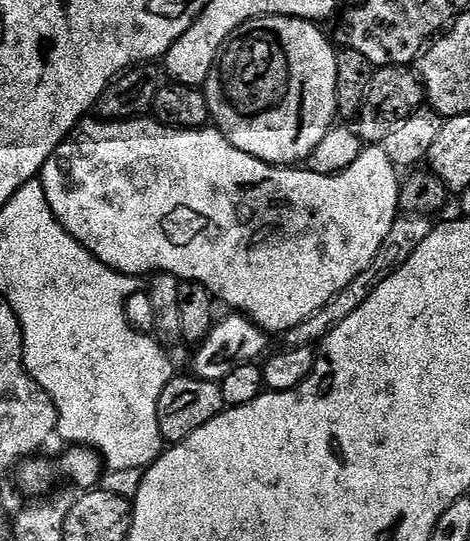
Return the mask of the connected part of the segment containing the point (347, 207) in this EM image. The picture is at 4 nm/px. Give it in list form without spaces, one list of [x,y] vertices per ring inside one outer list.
[[[87,118],[76,124],[74,132],[66,136],[57,146],[57,150],[45,162],[41,173],[45,186],[45,198],[49,198],[49,206],[53,214],[61,222],[61,226],[81,246],[85,246],[105,266],[123,272],[127,276],[147,278],[157,272],[168,272],[176,276],[180,282],[192,280],[205,286],[217,299],[225,299],[229,306],[238,310],[248,320],[259,325],[264,332],[286,334],[296,328],[309,314],[317,314],[329,298],[341,294],[357,274],[361,274],[377,258],[377,250],[381,250],[381,242],[389,230],[393,230],[393,222],[400,215],[399,186],[401,176],[389,162],[389,154],[381,146],[364,147],[363,153],[349,166],[349,170],[338,172],[332,176],[313,174],[299,166],[276,166],[263,160],[253,158],[241,150],[237,150],[226,140],[222,132],[214,127],[205,128],[167,128],[154,118],[136,118],[127,120],[105,121],[100,118]]]

